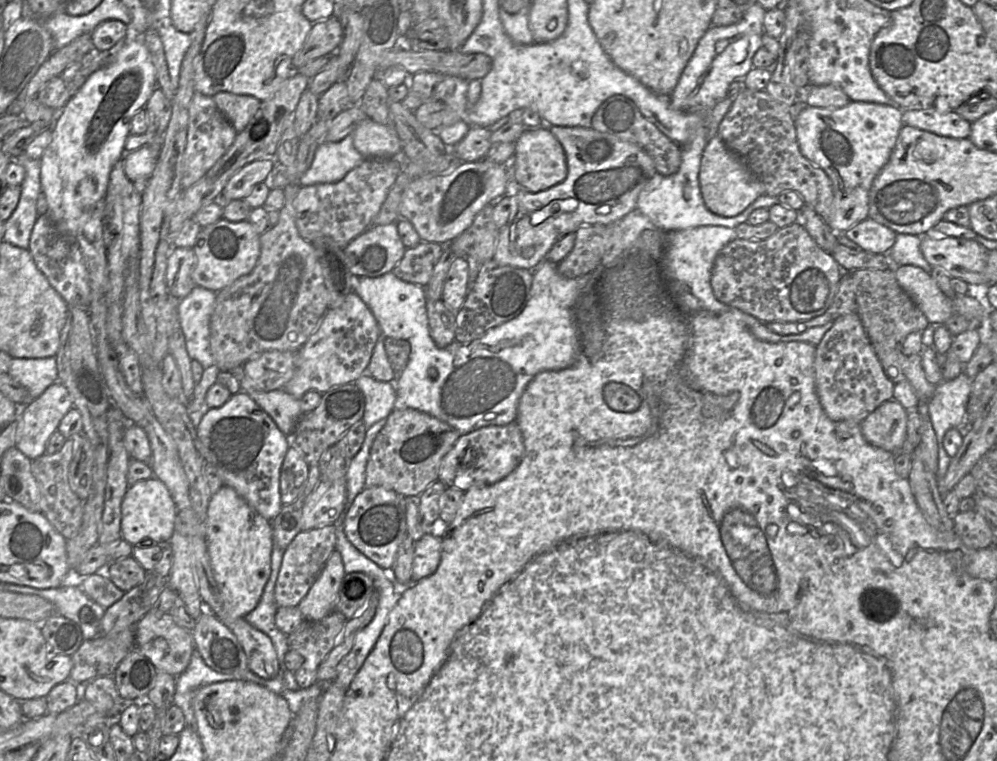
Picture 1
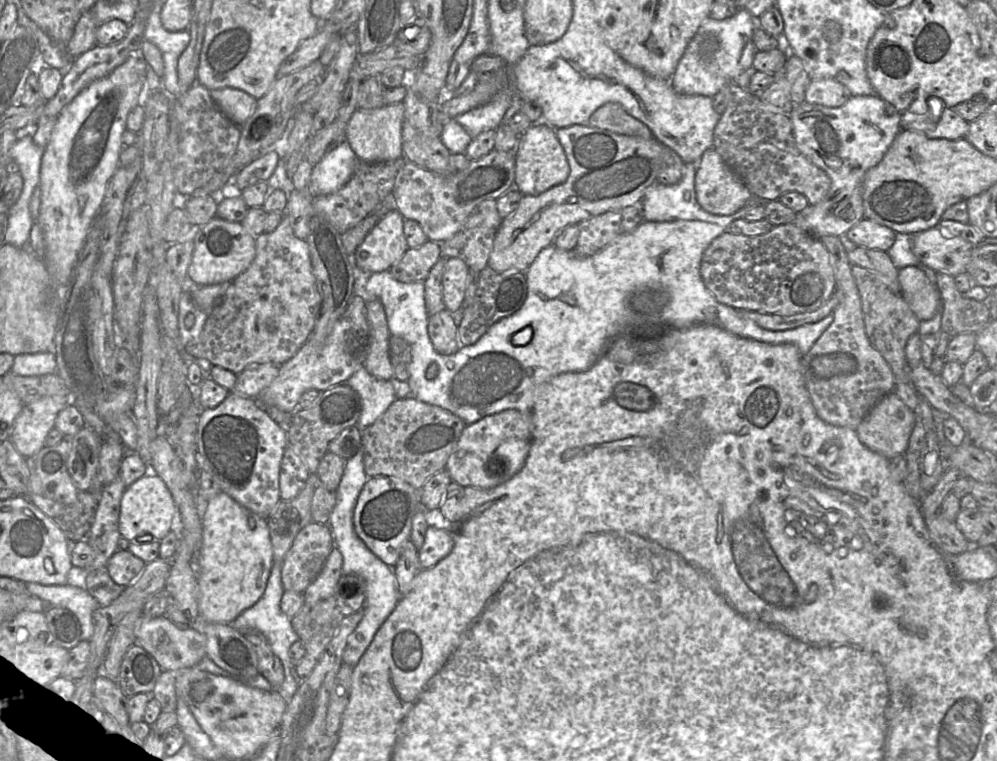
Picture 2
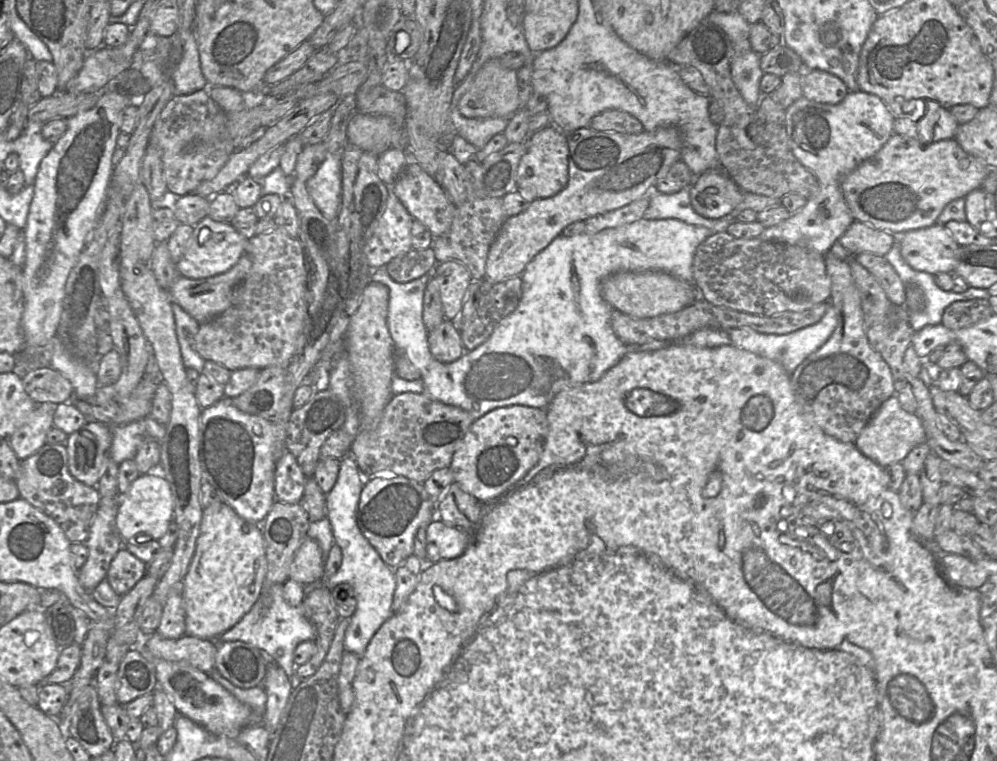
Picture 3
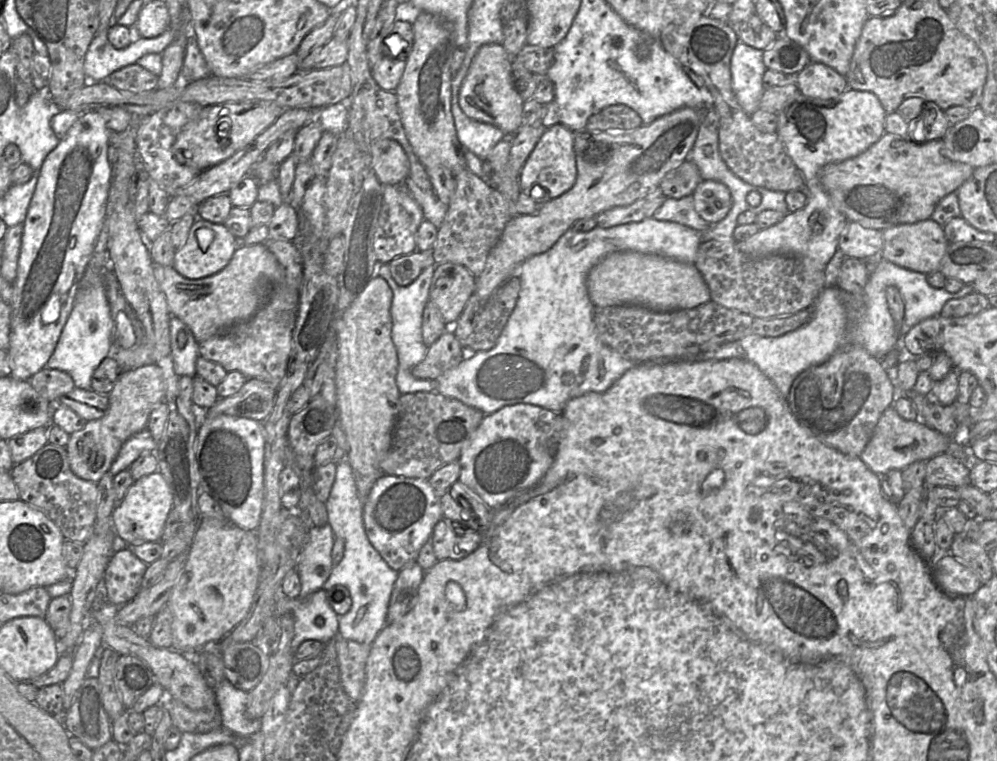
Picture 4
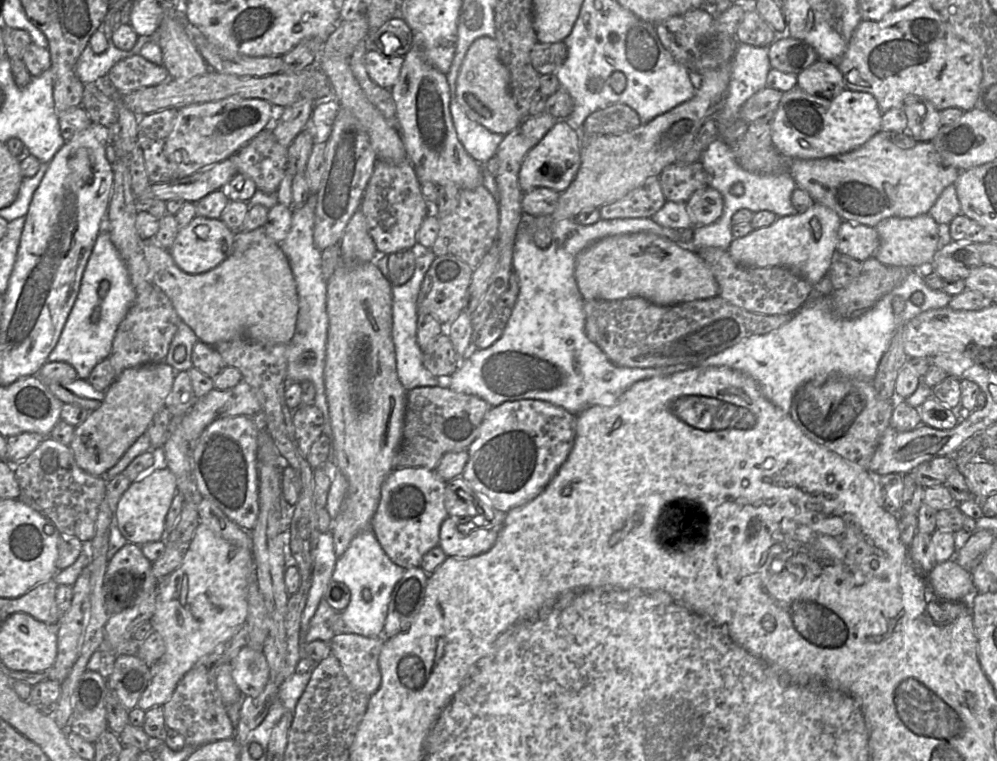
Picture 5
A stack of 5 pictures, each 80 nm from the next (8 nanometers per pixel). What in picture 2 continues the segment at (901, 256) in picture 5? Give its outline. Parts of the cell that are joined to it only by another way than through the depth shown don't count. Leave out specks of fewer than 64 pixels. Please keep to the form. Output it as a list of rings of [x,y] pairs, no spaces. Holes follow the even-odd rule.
[[[934,227],[912,236],[912,250],[920,262],[953,277],[967,272],[974,245]]]

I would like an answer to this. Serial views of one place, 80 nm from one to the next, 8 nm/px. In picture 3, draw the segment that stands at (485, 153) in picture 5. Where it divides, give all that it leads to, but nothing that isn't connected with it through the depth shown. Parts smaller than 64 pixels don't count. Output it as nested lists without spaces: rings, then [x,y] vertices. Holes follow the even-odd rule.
[[[452,99],[449,110],[455,134],[463,137],[478,150],[482,149],[494,135],[504,132],[509,119],[503,117],[467,118],[459,112],[458,102],[459,99]]]

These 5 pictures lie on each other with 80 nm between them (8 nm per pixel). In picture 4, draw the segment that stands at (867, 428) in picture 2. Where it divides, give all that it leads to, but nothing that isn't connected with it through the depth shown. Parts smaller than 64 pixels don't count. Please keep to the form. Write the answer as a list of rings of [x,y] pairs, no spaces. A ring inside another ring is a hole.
[[[891,405],[881,415],[860,458],[871,471],[878,475],[892,469],[902,471],[916,461],[927,461],[936,455],[946,452],[951,439],[962,439],[964,433],[965,430],[959,426],[956,435],[946,436],[927,426],[920,419],[913,421],[903,419]]]

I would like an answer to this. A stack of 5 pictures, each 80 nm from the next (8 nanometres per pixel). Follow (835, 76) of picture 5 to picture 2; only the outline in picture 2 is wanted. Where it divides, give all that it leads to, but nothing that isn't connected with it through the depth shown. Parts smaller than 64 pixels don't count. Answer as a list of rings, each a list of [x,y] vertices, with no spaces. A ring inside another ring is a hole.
[[[812,79],[806,89],[805,101],[826,107],[840,107],[850,96],[845,86],[835,79]]]

